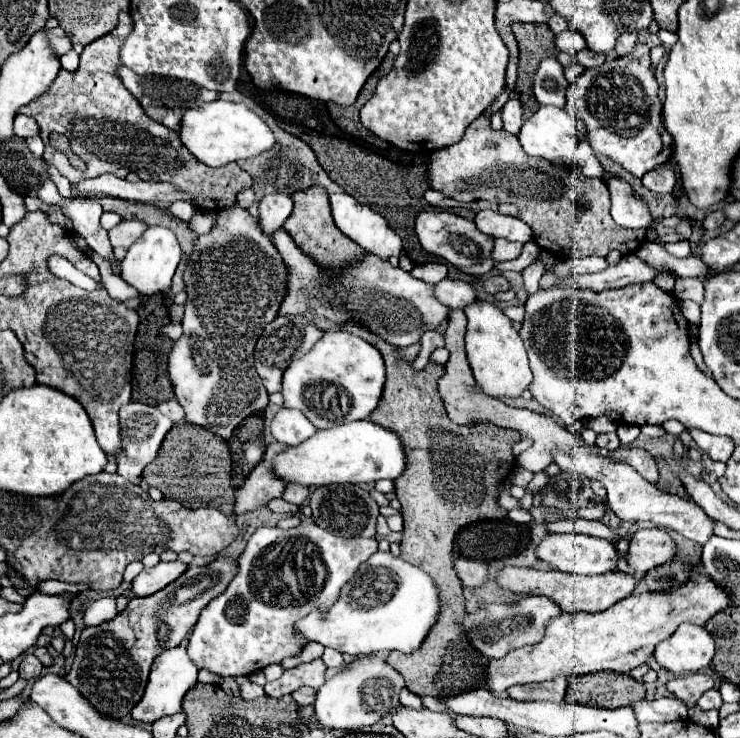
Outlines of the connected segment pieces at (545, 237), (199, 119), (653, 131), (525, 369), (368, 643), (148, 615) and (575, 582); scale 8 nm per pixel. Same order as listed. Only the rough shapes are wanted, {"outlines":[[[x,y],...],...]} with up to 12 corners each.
{"outlines":[[[489,117],[433,151],[431,189],[513,203],[559,259],[635,253],[603,179],[523,151]],[[243,103],[187,109],[179,137],[209,167],[275,145]],[[645,43],[569,87],[591,149],[633,177],[671,159]],[[497,305],[465,309],[465,353],[479,389],[521,397],[533,375]],[[377,551],[325,613],[295,623],[353,657],[413,653],[439,591]],[[191,565],[113,621],[87,627],[65,681],[105,717],[143,697],[235,577]],[[503,567],[495,583],[545,595],[565,613],[605,611],[629,597],[631,575],[585,577]]]}

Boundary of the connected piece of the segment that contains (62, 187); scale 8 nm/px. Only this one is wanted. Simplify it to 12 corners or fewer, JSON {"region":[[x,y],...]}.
{"region":[[49,167],[49,177],[59,195],[73,201],[71,183],[57,169]]}

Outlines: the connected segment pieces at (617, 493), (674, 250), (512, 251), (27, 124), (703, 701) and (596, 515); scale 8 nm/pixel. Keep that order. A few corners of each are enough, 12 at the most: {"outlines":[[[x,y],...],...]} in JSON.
{"outlines":[[[583,447],[553,461],[601,481],[623,521],[649,521],[705,545],[713,519],[629,465]],[[688,241],[667,243],[665,249],[676,257],[690,255]],[[495,239],[495,261],[517,259],[523,243]],[[17,115],[13,131],[27,139],[39,135],[33,117]],[[717,689],[701,695],[697,705],[701,709],[719,709],[721,695]],[[605,505],[575,509],[583,519],[601,519]]]}

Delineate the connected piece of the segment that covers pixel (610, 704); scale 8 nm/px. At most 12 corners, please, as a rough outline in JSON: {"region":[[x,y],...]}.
{"region":[[631,675],[571,677],[565,699],[615,709],[645,697]]}

